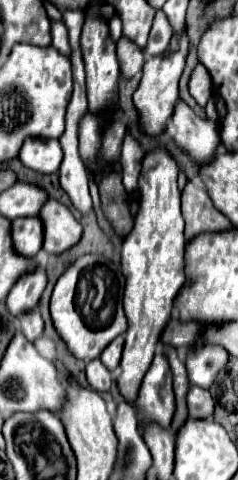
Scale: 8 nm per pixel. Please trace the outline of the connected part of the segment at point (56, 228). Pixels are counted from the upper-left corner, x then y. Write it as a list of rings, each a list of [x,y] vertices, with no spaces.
[[[49,198],[39,212],[39,218],[45,226],[43,250],[49,254],[61,254],[75,246],[81,238],[81,224],[75,220],[71,210],[55,198]]]

